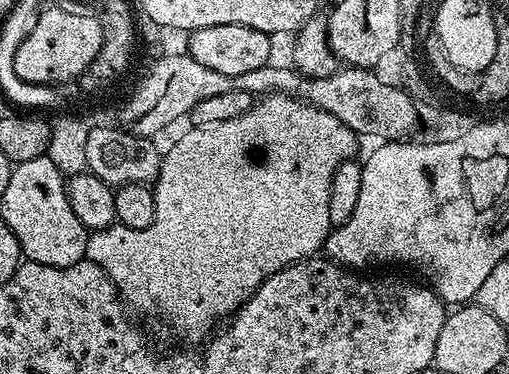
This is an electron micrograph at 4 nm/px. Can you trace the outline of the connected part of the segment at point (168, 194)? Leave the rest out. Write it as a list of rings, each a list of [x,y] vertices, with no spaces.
[[[287,94],[265,95],[253,103],[250,111],[238,118],[230,118],[230,122],[214,124],[210,128],[193,127],[191,131],[186,133],[169,152],[163,153],[160,172],[154,181],[156,194],[154,222],[150,222],[146,230],[130,230],[126,226],[115,223],[108,228],[92,232],[88,238],[87,259],[93,260],[111,278],[116,289],[120,291],[121,300],[129,309],[141,308],[148,316],[161,316],[178,335],[203,341],[217,327],[216,320],[223,321],[231,317],[232,313],[237,312],[240,306],[256,293],[264,280],[278,270],[315,257],[323,249],[324,242],[333,227],[330,222],[330,182],[341,162],[351,160],[357,155],[355,152],[358,136],[334,114]]]

